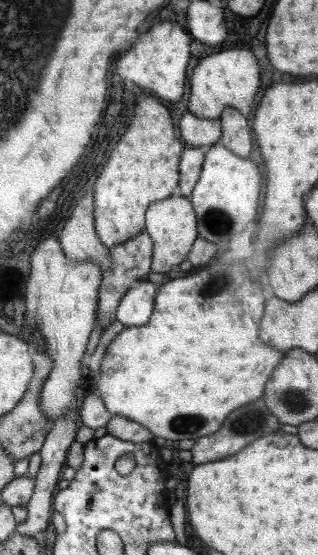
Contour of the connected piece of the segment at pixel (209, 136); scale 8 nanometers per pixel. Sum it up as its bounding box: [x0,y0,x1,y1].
[179,111,222,149]

